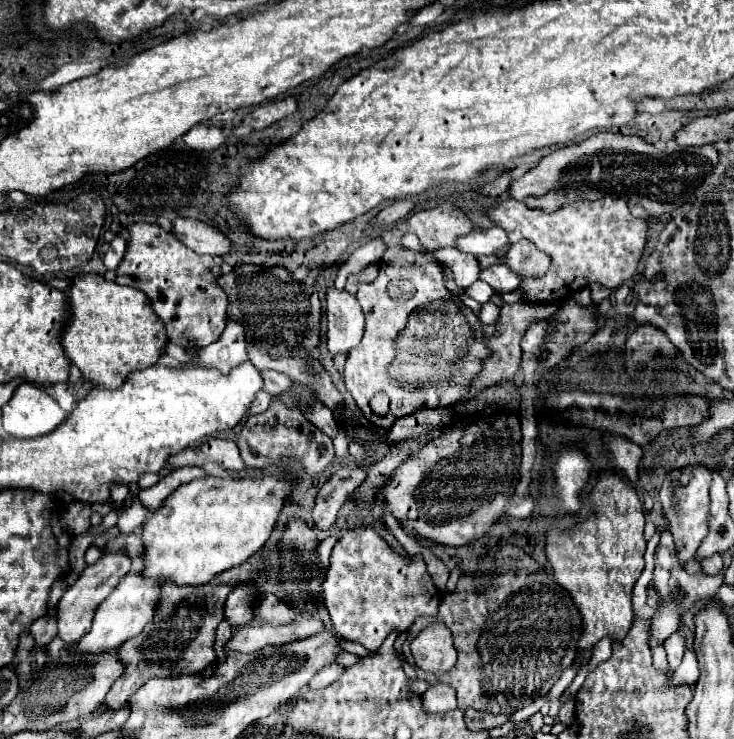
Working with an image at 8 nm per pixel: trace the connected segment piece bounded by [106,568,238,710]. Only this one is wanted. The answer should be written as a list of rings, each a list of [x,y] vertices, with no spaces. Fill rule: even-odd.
[[[232,568],[228,572],[222,572],[214,584],[206,584],[200,588],[180,588],[172,586],[172,582],[166,582],[162,586],[162,602],[156,610],[156,618],[142,630],[142,634],[130,638],[124,642],[124,646],[118,650],[126,672],[120,676],[112,690],[106,696],[106,704],[112,710],[120,710],[128,698],[148,680],[156,676],[168,676],[174,668],[168,668],[172,664],[182,662],[184,668],[180,672],[194,674],[202,672],[204,666],[210,666],[214,658],[214,634],[224,618],[224,602],[232,588],[236,588],[238,568]]]

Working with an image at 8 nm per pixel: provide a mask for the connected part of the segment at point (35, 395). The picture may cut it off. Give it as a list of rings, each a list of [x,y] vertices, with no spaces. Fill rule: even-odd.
[[[30,382],[20,384],[2,410],[4,430],[14,438],[38,438],[40,434],[50,434],[64,418],[68,418],[68,412],[64,412],[44,388]]]

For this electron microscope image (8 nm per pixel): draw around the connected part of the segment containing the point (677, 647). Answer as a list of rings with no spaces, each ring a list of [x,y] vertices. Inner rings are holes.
[[[676,632],[672,634],[666,642],[664,642],[664,648],[668,652],[668,662],[670,662],[670,670],[676,670],[682,662],[682,656],[684,656],[685,646],[684,634],[682,632]]]

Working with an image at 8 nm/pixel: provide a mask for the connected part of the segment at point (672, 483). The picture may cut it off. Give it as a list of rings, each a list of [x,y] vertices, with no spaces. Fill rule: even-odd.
[[[688,466],[682,470],[672,470],[666,474],[664,484],[660,488],[662,514],[668,520],[668,530],[674,536],[678,562],[686,564],[694,558],[700,542],[708,534],[708,490],[712,482],[712,472],[704,466]]]

